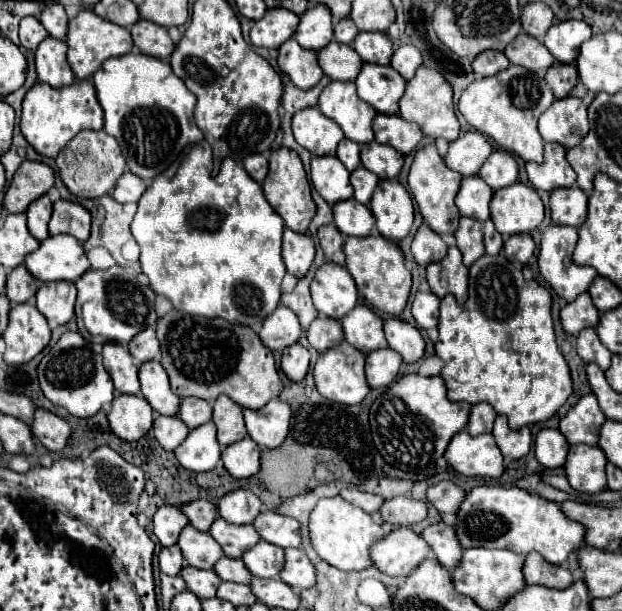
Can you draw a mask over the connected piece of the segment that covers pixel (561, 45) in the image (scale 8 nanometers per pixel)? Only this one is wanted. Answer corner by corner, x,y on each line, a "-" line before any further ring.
565,20
553,24
545,36
545,46
561,64
573,64
579,56
579,46
593,36
591,26
581,20

